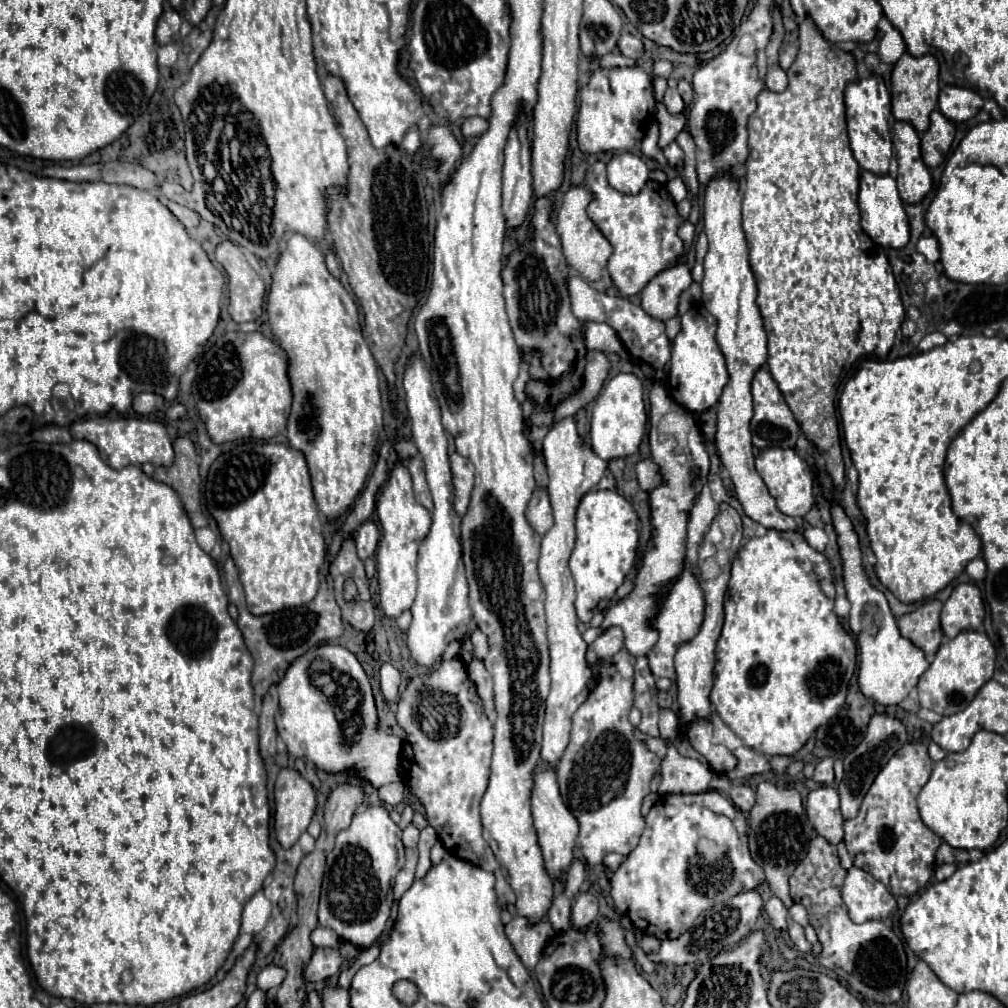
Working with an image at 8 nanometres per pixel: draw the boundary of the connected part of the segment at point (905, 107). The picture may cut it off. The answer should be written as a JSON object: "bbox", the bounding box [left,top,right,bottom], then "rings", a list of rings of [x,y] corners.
{"bbox":[892,53,940,133],"rings":[[[904,53],[892,69],[892,113],[900,121],[908,121],[916,131],[924,133],[930,125],[930,113],[938,103],[940,93],[940,67],[934,55],[914,57]]]}

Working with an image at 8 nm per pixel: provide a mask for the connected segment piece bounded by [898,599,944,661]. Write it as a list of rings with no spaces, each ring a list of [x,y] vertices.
[[[932,599],[920,605],[916,611],[906,613],[898,619],[900,633],[908,637],[916,647],[920,647],[926,653],[928,661],[934,659],[934,653],[938,651],[938,645],[944,639],[940,627],[940,611],[942,611],[942,601]]]

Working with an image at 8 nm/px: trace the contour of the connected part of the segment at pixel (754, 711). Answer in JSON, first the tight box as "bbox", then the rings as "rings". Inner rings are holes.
{"bbox":[710,529,856,755],"rings":[[[770,529],[764,537],[750,539],[736,553],[724,601],[726,621],[716,643],[710,701],[720,719],[758,753],[794,755],[846,701],[848,681],[856,669],[856,643],[834,613],[834,595],[834,575],[828,557],[810,547],[798,531]]]}

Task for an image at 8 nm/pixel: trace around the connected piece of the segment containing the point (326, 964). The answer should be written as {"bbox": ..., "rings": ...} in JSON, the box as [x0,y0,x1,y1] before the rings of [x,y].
{"bbox":[304,949,344,983],"rings":[[[316,949],[310,963],[306,965],[304,977],[306,977],[306,981],[312,981],[312,983],[326,981],[340,971],[342,963],[344,963],[344,959],[338,953],[338,949]]]}

